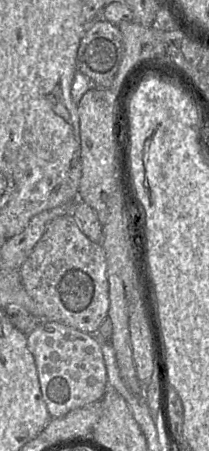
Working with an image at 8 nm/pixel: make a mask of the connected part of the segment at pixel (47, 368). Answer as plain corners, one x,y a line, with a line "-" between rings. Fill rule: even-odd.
40,321
27,335
27,346
35,359
42,398
51,418
61,418
74,409
102,399
107,388
107,373
101,341
98,341
96,336
55,321

